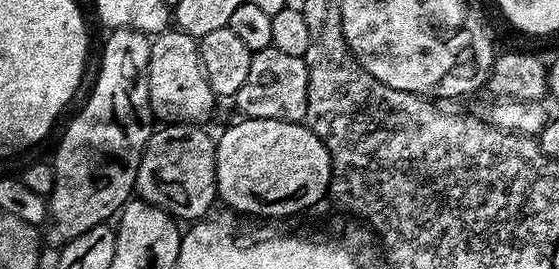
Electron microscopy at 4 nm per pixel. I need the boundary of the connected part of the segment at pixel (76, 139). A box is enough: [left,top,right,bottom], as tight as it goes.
[48,29,154,247]

